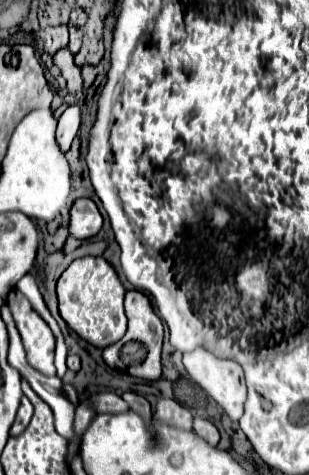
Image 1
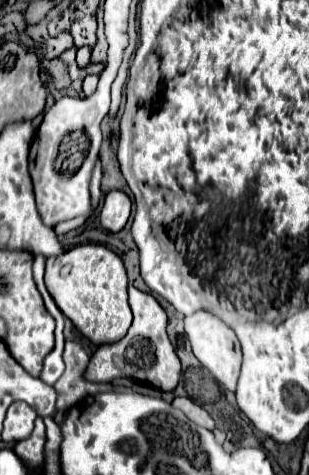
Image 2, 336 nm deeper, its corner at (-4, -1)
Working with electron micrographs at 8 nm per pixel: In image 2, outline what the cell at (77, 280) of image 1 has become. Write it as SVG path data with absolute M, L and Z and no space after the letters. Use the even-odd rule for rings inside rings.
M86 243L72 247L60 257L46 261L46 287L60 311L78 327L78 331L96 345L120 341L132 325L128 305L128 277L122 259L104 245ZM66 265L70 271L66 273Z

